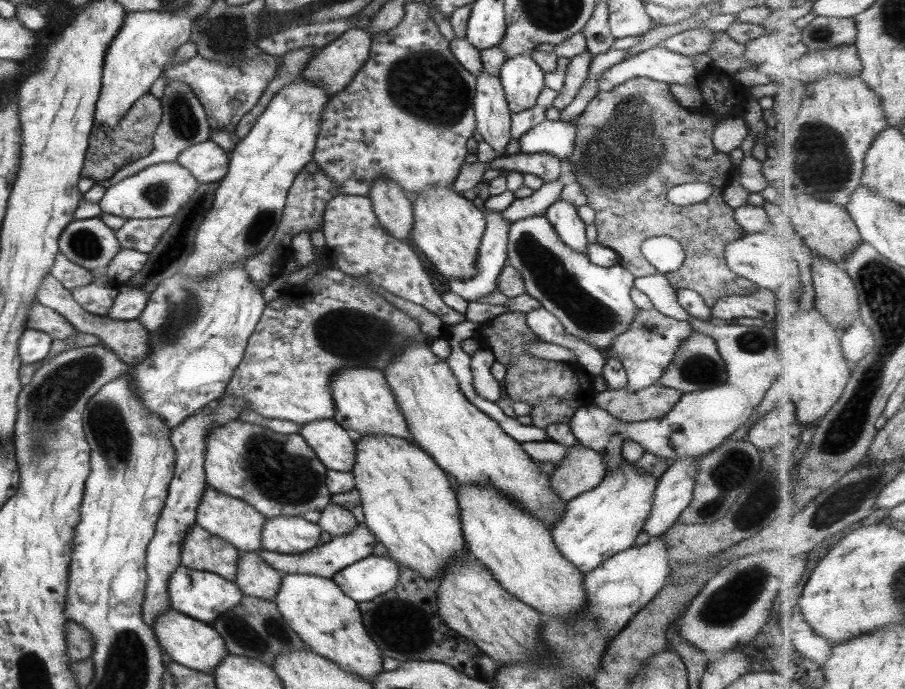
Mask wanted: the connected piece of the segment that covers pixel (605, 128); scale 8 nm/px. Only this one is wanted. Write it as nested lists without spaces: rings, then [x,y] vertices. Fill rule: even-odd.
[[[713,67],[699,74],[698,79],[697,88],[703,98],[703,109],[696,112],[680,107],[668,91],[667,84],[645,77],[627,79],[611,91],[596,95],[575,119],[576,137],[572,152],[567,159],[559,160],[573,165],[575,181],[587,197],[586,205],[595,211],[592,223],[596,228],[596,242],[613,250],[618,256],[619,265],[634,278],[655,274],[655,268],[640,253],[640,244],[652,236],[670,236],[682,246],[685,257],[677,270],[667,273],[669,284],[675,289],[694,290],[705,307],[711,309],[722,297],[745,296],[755,292],[758,286],[731,272],[724,259],[726,244],[745,236],[746,232],[735,222],[734,209],[729,208],[722,199],[723,189],[732,180],[736,164],[711,144],[711,134],[717,120],[739,114],[741,105],[747,99],[746,82],[738,77],[722,75]],[[686,182],[706,182],[712,189],[703,202],[687,206],[671,204],[666,199],[666,192],[672,186]]]

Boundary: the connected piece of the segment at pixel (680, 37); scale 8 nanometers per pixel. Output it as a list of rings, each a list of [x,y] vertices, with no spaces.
[[[685,30],[684,32],[673,34],[665,41],[661,41],[661,43],[657,43],[657,46],[686,57],[695,57],[695,55],[707,51],[707,47],[711,45],[715,34],[711,30]]]

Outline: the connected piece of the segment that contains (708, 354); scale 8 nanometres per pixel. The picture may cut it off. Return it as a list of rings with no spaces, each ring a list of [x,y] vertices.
[[[689,331],[682,343],[677,346],[672,359],[666,364],[665,370],[658,376],[657,385],[674,388],[682,393],[703,390],[726,381],[724,362],[718,353],[715,341],[705,333]]]

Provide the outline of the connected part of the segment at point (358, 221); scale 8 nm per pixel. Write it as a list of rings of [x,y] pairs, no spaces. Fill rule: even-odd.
[[[337,193],[326,203],[323,222],[320,229],[324,236],[324,250],[322,256],[326,258],[328,267],[340,270],[355,279],[362,278],[368,280],[370,284],[378,286],[383,290],[397,296],[402,300],[407,300],[412,304],[426,308],[431,314],[434,314],[445,325],[457,324],[464,321],[464,315],[445,306],[441,301],[441,296],[433,289],[429,274],[425,271],[423,264],[419,261],[417,253],[405,246],[403,242],[393,238],[380,224],[374,215],[371,201],[366,196],[357,196]]]

